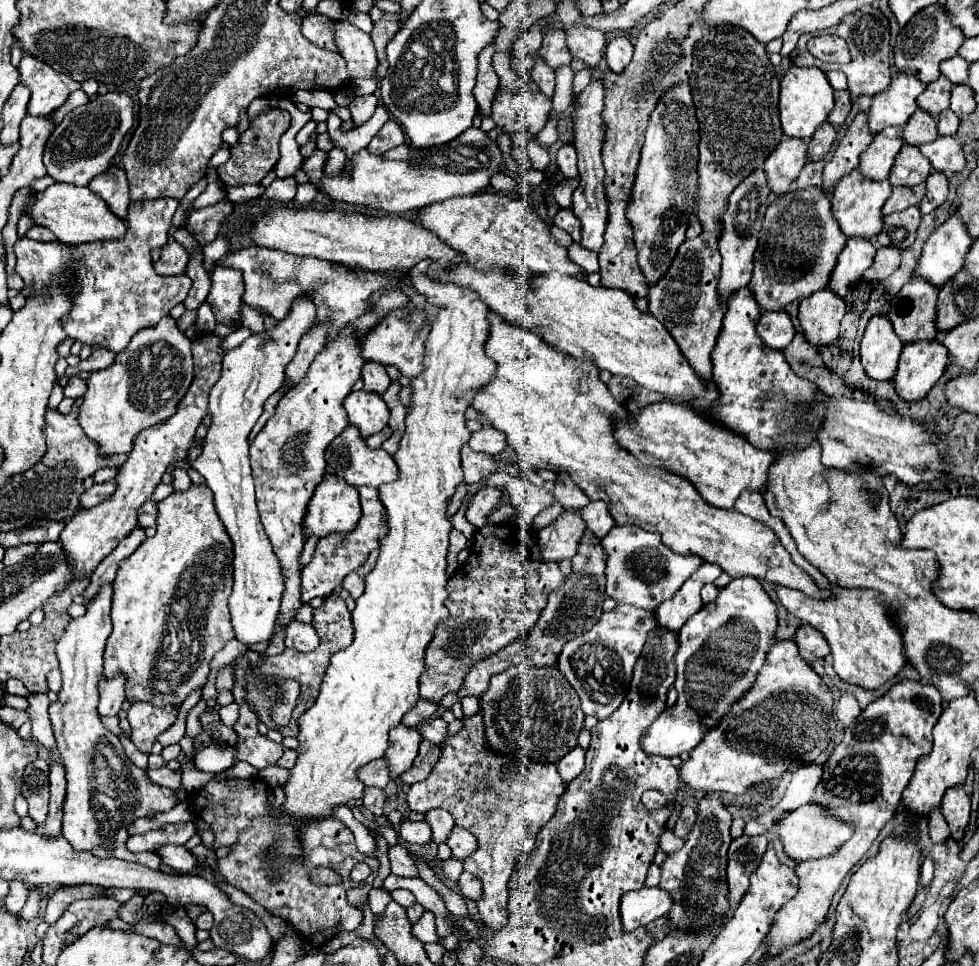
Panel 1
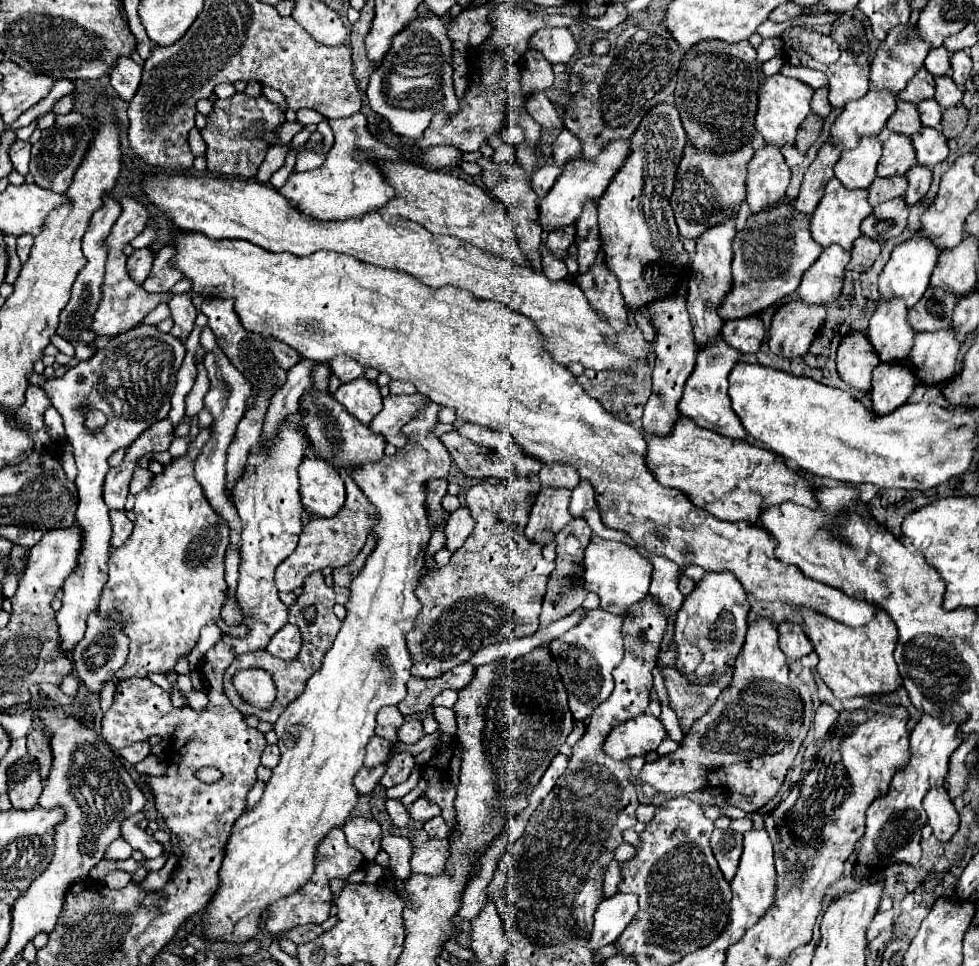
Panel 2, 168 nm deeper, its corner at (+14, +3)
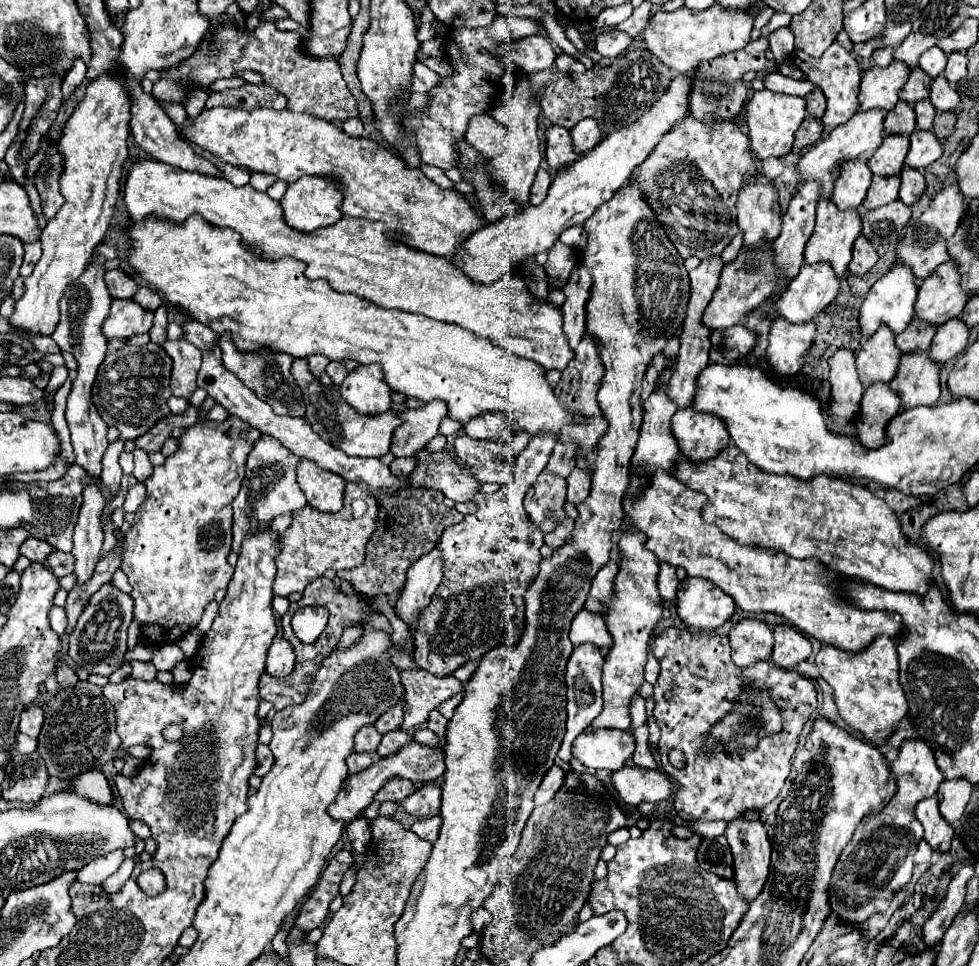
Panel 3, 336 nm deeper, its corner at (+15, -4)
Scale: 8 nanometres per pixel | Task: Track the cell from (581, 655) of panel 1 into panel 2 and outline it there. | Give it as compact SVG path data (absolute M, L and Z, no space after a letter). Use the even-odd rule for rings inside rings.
M601 608L591 610L579 626L563 634L561 638L549 642L553 658L559 666L559 674L569 694L569 708L573 712L573 720L587 720L593 710L607 700L613 690L613 668L623 658L623 642L621 642L621 622L623 616L609 614Z

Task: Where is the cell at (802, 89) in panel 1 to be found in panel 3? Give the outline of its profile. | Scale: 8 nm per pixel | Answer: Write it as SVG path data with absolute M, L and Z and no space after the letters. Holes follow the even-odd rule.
M770 89L754 91L752 99L746 105L746 125L750 129L750 149L754 157L768 159L768 157L782 157L792 151L794 133L800 127L802 119L806 117L806 99L794 95L774 93Z

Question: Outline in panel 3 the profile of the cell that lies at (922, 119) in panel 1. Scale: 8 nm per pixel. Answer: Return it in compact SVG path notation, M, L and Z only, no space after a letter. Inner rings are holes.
M898 101L892 111L886 113L884 133L886 135L912 135L916 129L916 115L912 105L906 101Z

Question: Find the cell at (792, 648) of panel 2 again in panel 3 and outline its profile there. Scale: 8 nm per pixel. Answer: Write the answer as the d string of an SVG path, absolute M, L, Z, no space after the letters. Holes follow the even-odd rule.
M778 625L774 629L774 653L772 659L778 667L792 669L806 661L812 653L812 645L804 633L790 625Z

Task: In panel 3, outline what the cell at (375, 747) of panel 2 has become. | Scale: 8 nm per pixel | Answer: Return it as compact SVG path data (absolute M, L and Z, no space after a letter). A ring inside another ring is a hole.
M366 725L356 733L356 751L360 753L370 753L376 751L380 745L380 733L376 731L374 725Z

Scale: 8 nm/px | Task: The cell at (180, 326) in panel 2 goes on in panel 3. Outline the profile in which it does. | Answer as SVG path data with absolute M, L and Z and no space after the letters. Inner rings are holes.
M182 335L176 341L164 341L162 347L166 353L172 357L172 379L170 379L170 389L172 395L176 397L190 397L190 393L196 387L196 373L202 365L202 351L192 345L186 335Z

